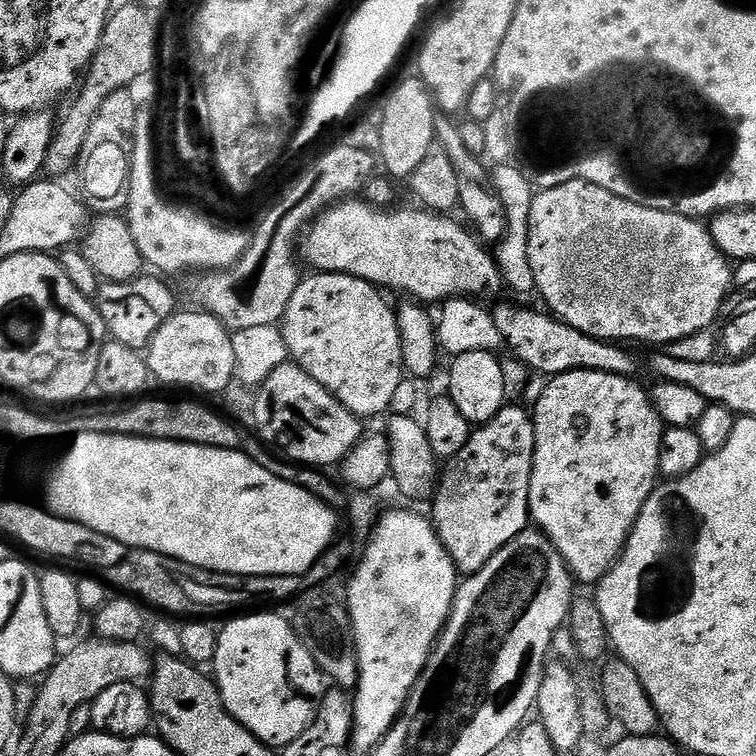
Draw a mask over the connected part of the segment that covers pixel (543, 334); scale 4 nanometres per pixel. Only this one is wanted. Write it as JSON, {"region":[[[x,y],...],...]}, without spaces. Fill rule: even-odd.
{"region":[[[500,304],[494,308],[498,334],[502,334],[507,351],[512,351],[509,353],[533,373],[551,378],[560,376],[563,372],[594,370],[632,378],[642,368],[641,361],[639,364],[624,349],[627,347],[582,334],[582,330],[574,330],[574,326],[565,324],[547,311],[544,312],[531,312],[530,309],[519,308],[516,304]]]}

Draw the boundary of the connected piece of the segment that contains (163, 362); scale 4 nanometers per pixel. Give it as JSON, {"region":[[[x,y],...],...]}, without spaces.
{"region":[[[195,311],[173,313],[155,332],[146,350],[149,373],[172,386],[225,393],[233,385],[238,369],[232,334],[216,316]]]}

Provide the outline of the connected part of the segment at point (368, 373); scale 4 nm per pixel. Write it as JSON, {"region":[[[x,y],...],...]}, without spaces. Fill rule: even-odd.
{"region":[[[341,272],[311,275],[301,279],[294,290],[294,298],[290,298],[290,306],[286,306],[284,311],[282,331],[289,357],[355,416],[367,418],[380,416],[384,411],[387,413],[394,402],[394,393],[406,378],[402,338],[394,308],[384,301],[385,293],[368,280],[359,280]]]}

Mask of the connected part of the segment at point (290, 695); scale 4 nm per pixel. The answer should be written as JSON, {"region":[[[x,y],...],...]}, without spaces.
{"region":[[[260,612],[257,616],[240,616],[225,628],[221,627],[219,633],[218,654],[212,659],[210,668],[226,710],[262,743],[276,750],[283,749],[284,745],[294,742],[304,733],[320,709],[326,691],[326,677],[316,665],[316,657],[298,638],[287,615]]]}

